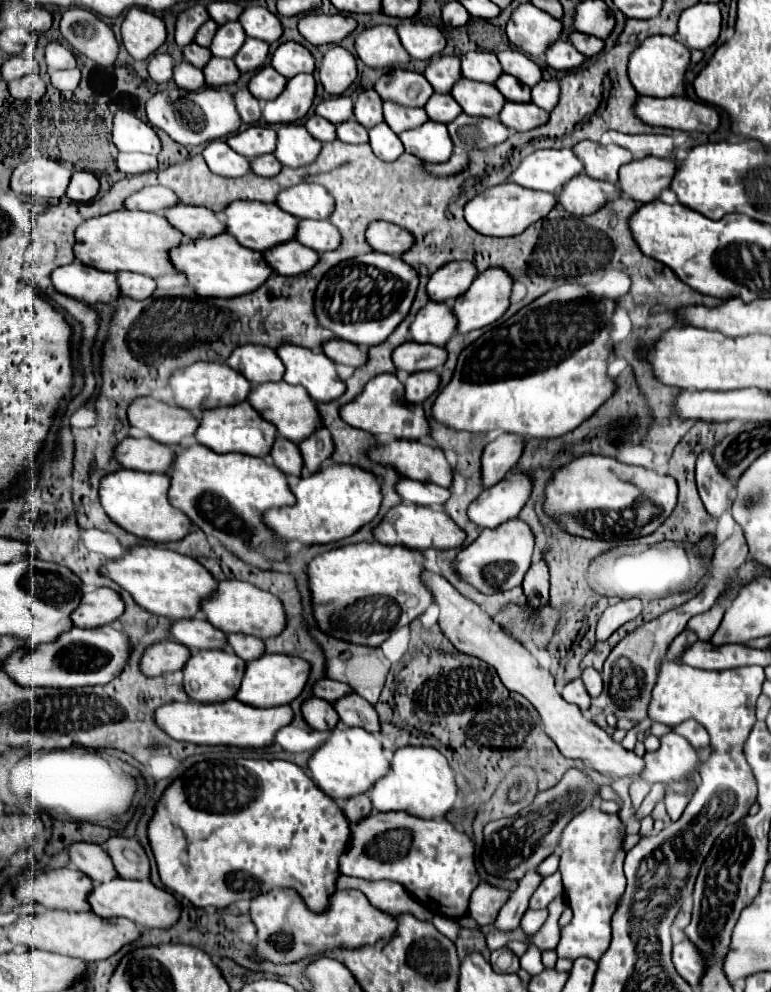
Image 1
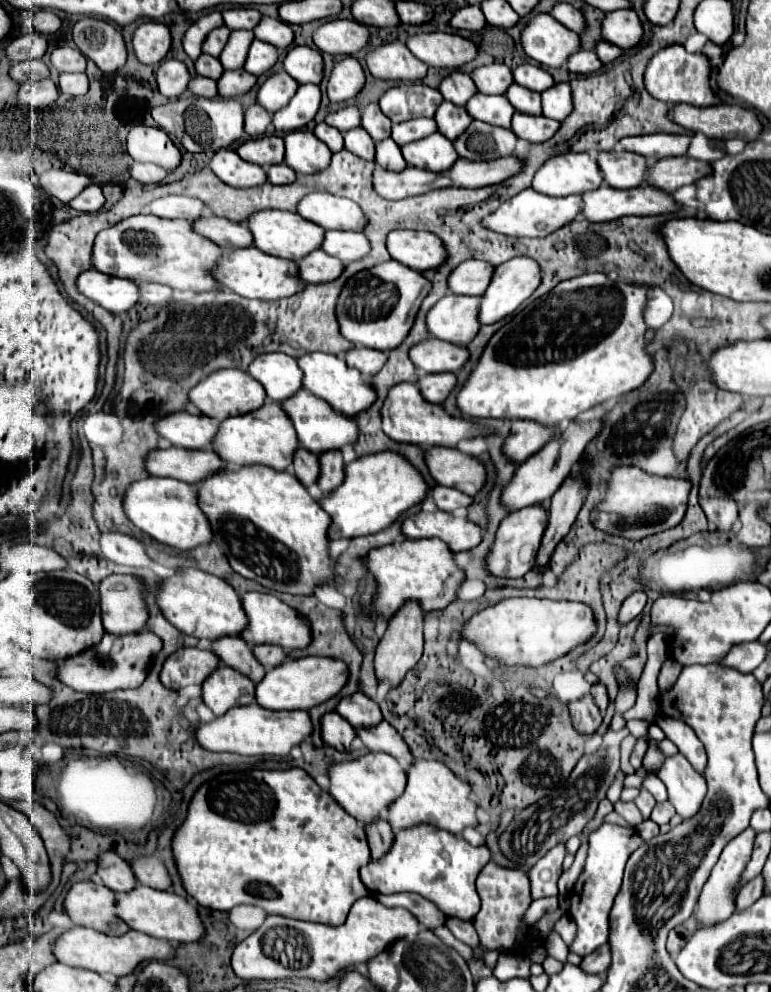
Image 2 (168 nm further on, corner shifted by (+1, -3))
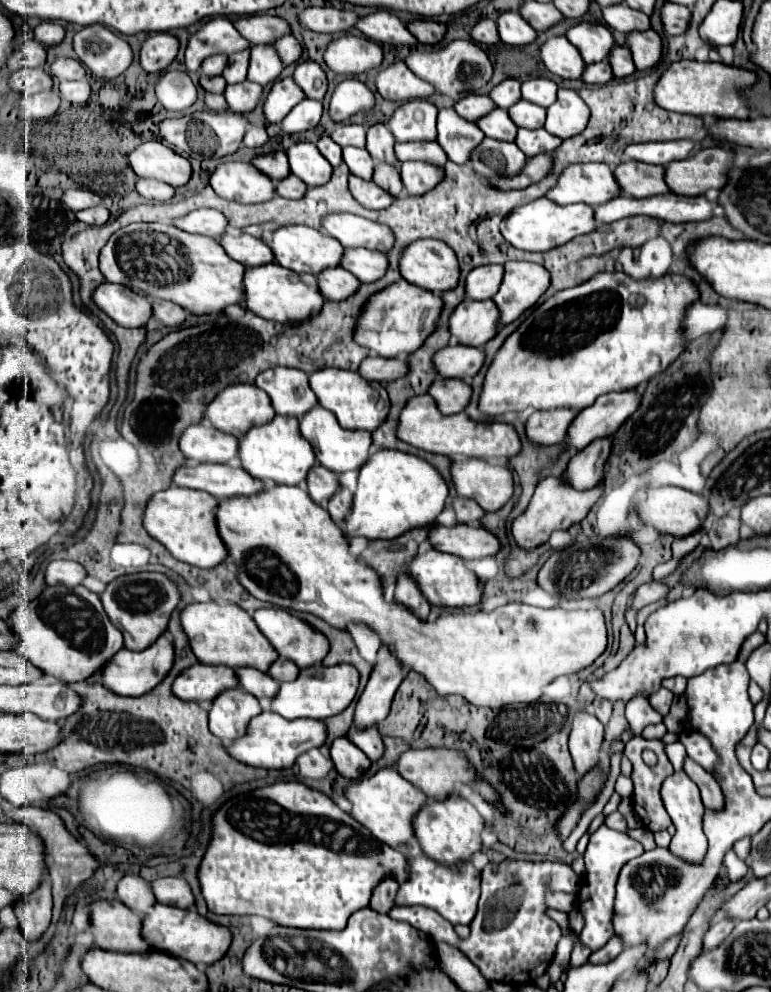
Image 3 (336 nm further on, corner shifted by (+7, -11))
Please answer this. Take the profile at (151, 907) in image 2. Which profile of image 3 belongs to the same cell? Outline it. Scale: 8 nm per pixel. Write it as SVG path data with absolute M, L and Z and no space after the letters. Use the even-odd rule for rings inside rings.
M162 903L154 905L154 911L146 915L142 931L144 939L148 939L156 951L166 951L170 955L188 959L196 965L210 965L220 961L232 943L232 933L228 927L212 923L196 911L184 911Z

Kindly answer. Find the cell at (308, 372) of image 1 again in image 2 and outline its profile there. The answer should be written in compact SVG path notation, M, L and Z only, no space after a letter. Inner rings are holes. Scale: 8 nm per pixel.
M308 353L308 355L302 355L298 359L298 367L302 369L302 387L312 391L316 397L324 399L334 411L342 413L342 415L348 415L348 417L354 417L358 415L360 411L368 409L374 399L376 399L376 393L372 387L368 387L368 383L362 379L360 371L348 367L340 357L336 355L328 355L328 353Z

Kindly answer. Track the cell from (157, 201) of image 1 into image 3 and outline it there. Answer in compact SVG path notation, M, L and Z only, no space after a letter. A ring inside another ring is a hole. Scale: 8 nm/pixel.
M196 209L188 213L186 217L176 219L174 225L178 225L178 229L184 229L188 233L198 233L198 235L206 235L212 239L220 239L228 227L228 221L216 209Z

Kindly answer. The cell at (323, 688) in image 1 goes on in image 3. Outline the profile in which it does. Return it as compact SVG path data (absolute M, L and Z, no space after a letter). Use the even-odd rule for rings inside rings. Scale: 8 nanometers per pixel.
M354 727L348 731L348 739L356 747L360 747L372 761L378 761L384 755L384 743L376 727L370 727L370 731L354 731Z

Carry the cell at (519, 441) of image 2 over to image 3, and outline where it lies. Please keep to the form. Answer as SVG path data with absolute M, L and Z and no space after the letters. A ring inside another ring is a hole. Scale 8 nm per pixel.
M554 409L554 411L536 411L526 421L526 435L536 445L556 445L560 443L570 423L578 411L574 409Z

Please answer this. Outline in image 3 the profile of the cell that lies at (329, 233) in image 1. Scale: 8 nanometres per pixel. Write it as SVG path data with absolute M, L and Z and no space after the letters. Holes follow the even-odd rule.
M354 247L354 249L344 251L340 265L344 269L348 269L350 273L354 273L362 283L374 283L386 275L388 257L384 253L378 253L378 251Z

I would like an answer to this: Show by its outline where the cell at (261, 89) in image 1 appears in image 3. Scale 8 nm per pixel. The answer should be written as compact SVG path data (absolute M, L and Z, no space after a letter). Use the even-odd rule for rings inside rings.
M294 79L276 81L264 103L266 119L270 123L280 123L304 97L304 91L294 83Z

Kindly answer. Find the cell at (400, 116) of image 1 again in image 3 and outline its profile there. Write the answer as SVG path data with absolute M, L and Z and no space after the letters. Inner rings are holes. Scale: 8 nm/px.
M436 141L432 143L396 143L396 157L400 163L404 161L424 161L436 167L442 167L448 159L442 147Z

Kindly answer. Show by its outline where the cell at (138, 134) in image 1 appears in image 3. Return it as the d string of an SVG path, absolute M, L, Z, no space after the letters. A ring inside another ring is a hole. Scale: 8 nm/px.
M148 141L136 147L130 153L130 165L136 175L152 177L172 187L182 187L192 177L190 161L168 149L162 141Z

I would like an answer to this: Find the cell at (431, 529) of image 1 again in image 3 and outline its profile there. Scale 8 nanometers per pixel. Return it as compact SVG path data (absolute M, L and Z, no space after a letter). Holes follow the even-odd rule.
M434 525L428 537L434 549L458 555L462 559L484 559L496 555L502 549L500 539L484 527Z

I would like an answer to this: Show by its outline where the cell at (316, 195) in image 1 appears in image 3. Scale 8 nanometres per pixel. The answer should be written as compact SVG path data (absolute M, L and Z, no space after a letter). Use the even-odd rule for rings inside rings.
M350 213L326 215L322 229L336 237L344 247L366 247L382 253L394 247L394 233L388 225Z

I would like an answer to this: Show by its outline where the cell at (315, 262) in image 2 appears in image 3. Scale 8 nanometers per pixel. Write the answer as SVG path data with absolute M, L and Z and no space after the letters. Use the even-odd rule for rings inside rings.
M332 267L318 275L318 287L326 299L344 301L358 291L360 281L350 271L342 267Z

